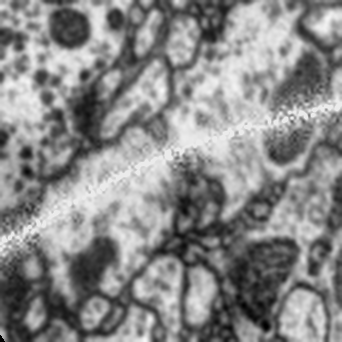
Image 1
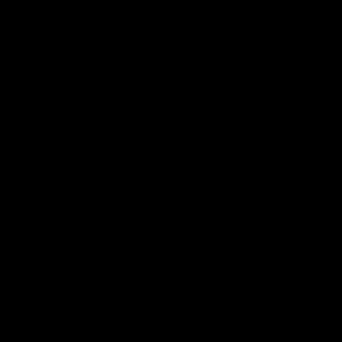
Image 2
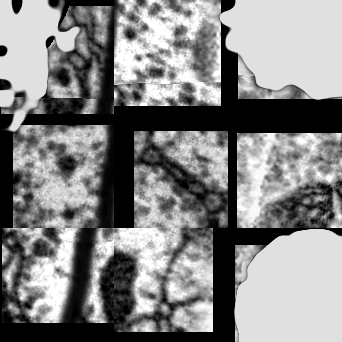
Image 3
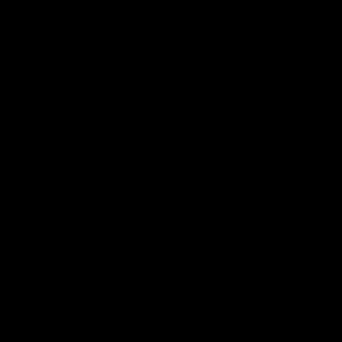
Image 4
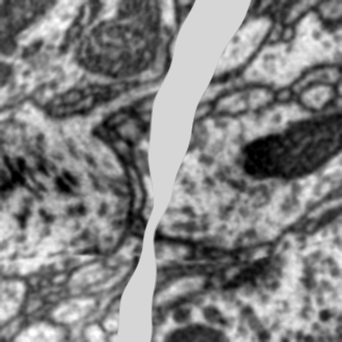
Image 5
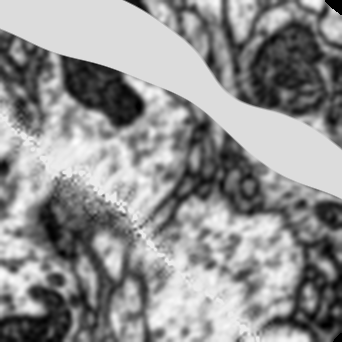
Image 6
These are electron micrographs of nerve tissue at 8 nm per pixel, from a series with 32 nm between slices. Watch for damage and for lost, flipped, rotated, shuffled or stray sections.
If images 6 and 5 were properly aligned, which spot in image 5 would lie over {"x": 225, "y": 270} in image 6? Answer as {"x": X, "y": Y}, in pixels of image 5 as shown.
{"x": 37, "y": 182}

